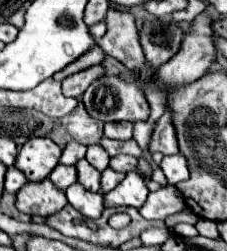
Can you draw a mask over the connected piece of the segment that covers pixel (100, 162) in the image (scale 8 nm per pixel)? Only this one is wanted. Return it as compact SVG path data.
M89 145L85 159L87 159L97 171L105 171L105 169L109 167L109 159L111 159L111 157L107 155L107 151L105 151L101 145Z

